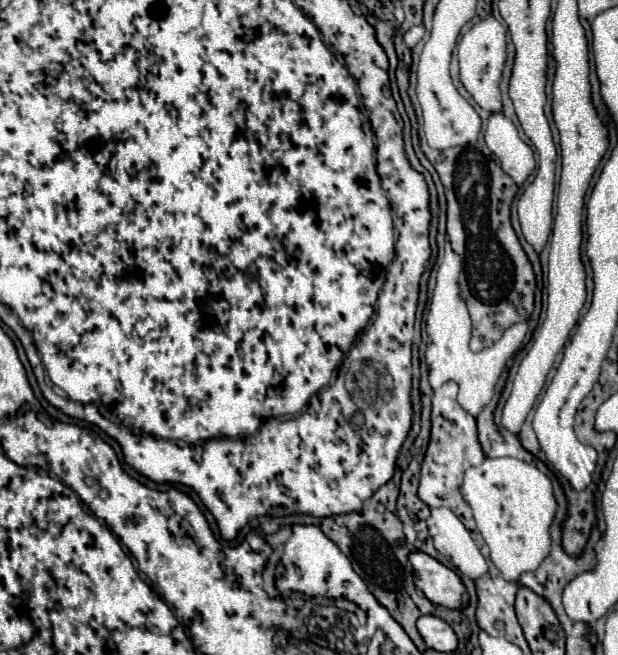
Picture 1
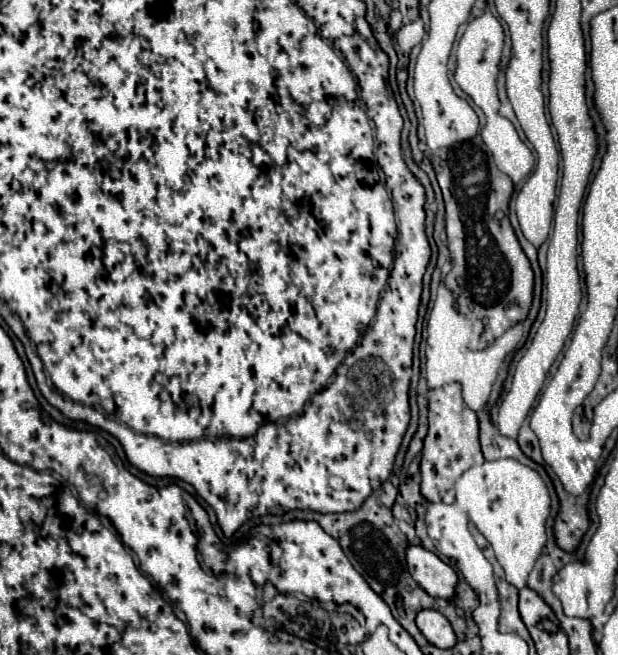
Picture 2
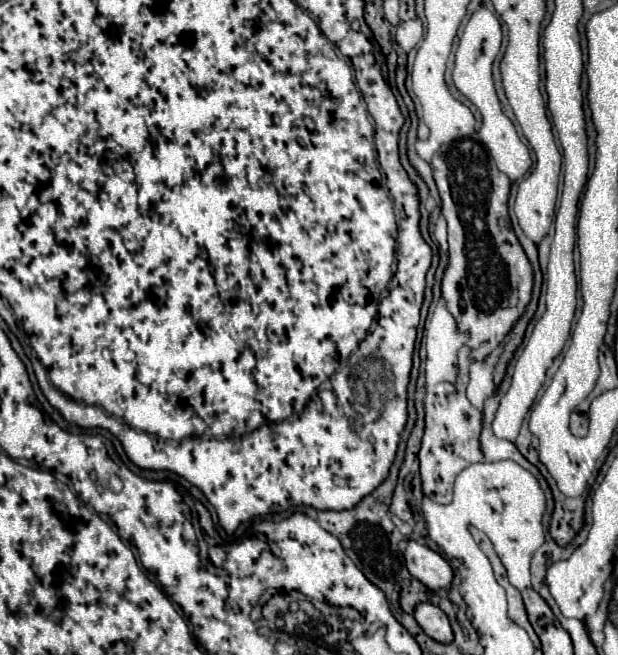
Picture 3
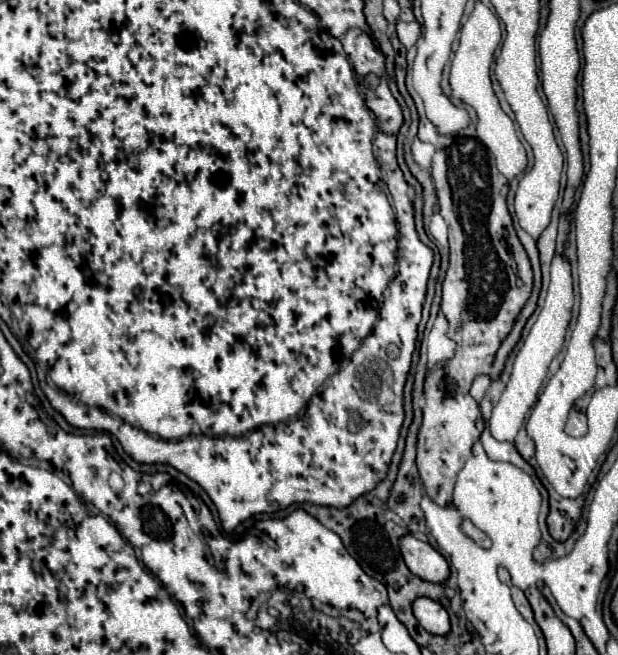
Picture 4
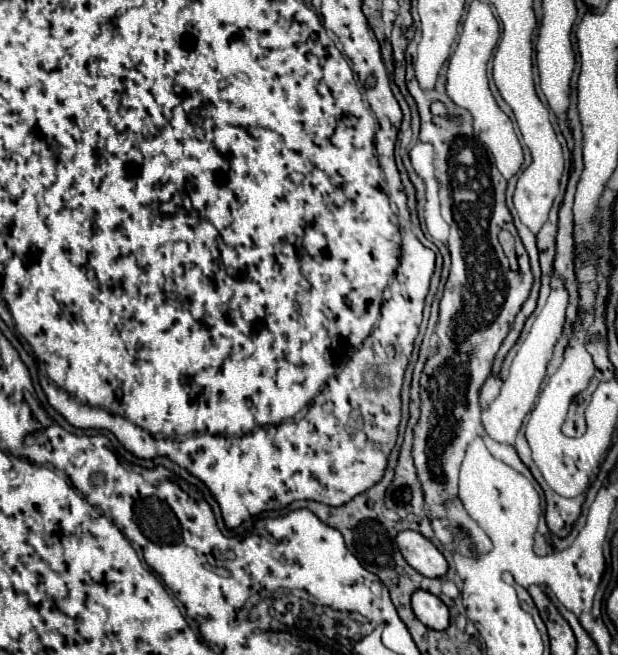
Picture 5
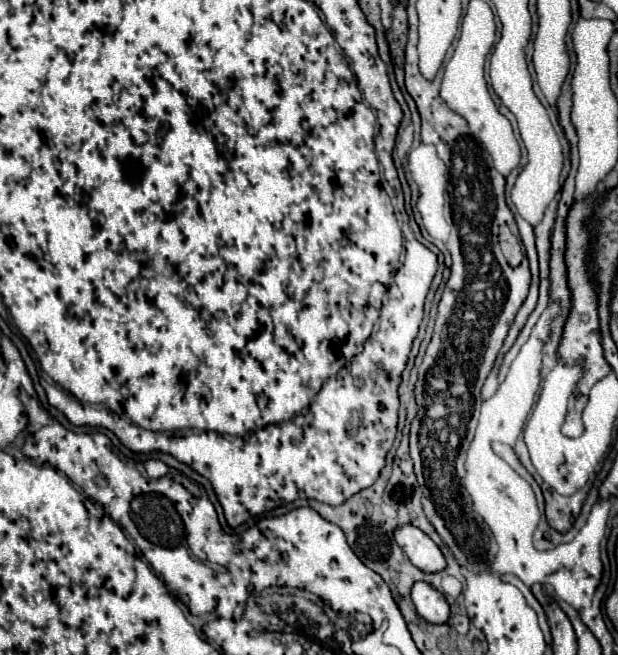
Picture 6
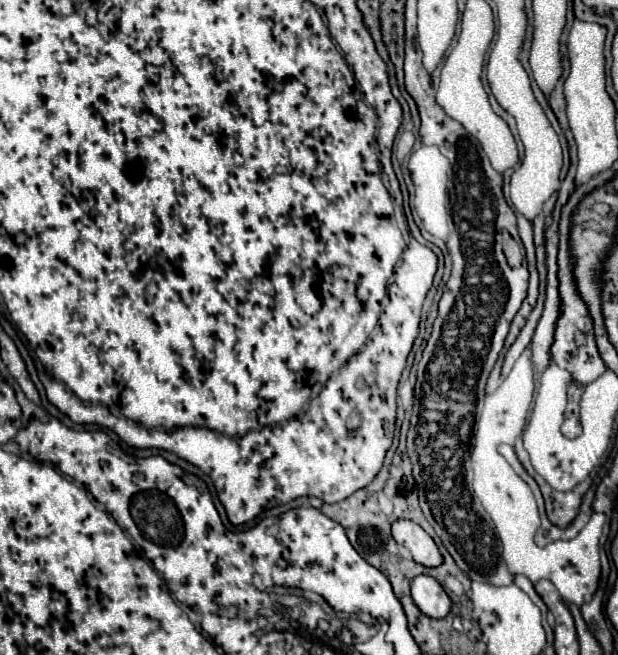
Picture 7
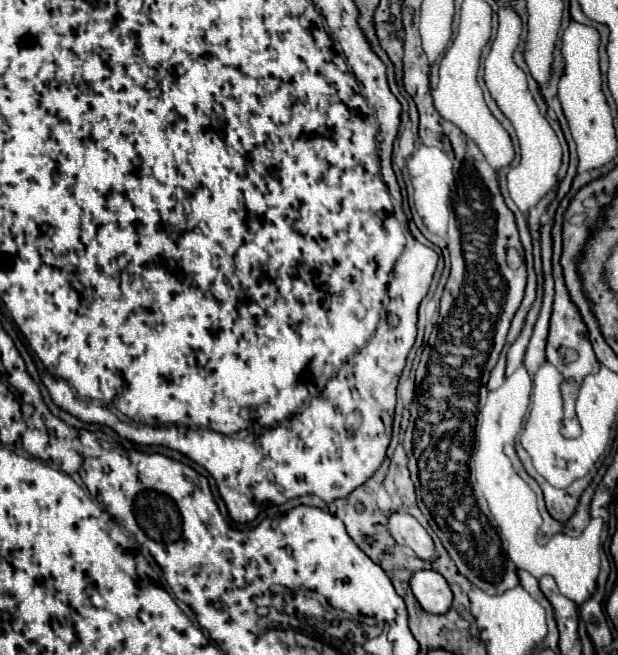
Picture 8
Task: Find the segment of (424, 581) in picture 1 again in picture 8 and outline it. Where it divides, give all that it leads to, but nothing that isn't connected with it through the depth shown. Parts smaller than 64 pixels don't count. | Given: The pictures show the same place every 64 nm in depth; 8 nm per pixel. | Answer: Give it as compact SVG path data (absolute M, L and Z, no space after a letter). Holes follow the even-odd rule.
M404 512L392 514L388 520L388 528L390 528L392 538L402 546L412 548L418 558L428 560L428 562L432 562L436 558L434 556L434 542L430 538L430 534L410 514L404 514Z

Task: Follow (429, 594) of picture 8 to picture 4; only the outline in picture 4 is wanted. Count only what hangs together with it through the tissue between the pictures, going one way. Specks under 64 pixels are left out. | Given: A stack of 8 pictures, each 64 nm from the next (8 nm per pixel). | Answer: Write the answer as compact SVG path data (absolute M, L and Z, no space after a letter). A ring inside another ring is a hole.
M420 598L414 602L414 616L422 624L422 628L436 636L446 636L450 632L448 612L430 598Z

